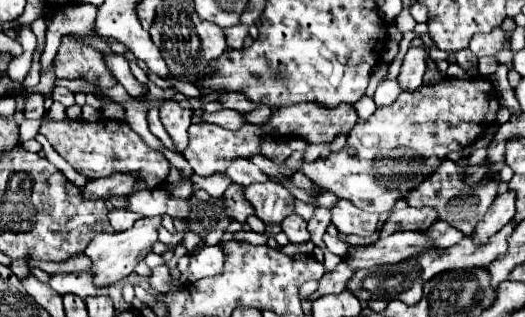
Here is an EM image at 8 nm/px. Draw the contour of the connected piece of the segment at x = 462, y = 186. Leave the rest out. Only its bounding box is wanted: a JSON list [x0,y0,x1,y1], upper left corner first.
[406,159,498,236]

